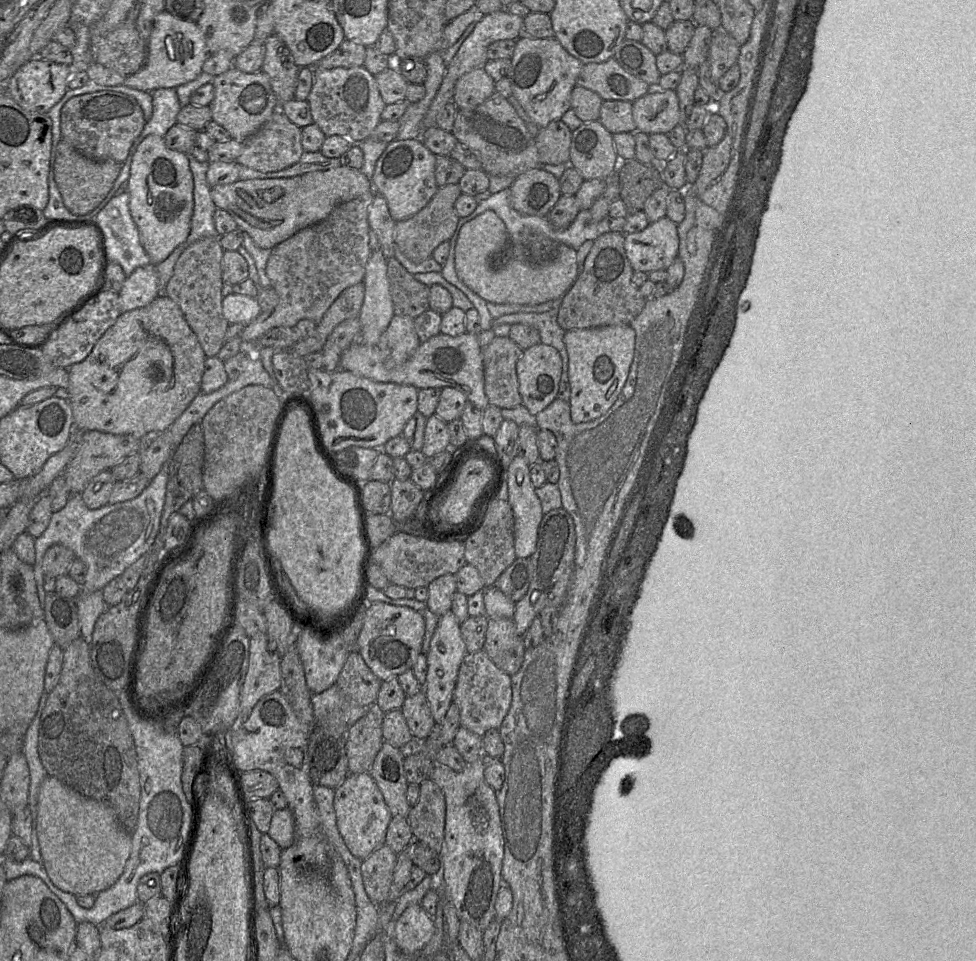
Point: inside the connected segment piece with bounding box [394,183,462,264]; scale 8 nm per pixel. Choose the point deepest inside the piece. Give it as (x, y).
(417, 238)

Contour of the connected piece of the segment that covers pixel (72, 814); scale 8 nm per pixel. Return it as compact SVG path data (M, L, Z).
M50 775L39 788L37 830L48 876L55 886L74 895L97 894L111 887L131 853L132 835L120 825L111 807L83 796Z

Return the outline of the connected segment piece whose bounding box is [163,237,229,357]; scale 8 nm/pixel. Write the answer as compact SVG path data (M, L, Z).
M217 237L203 238L188 245L177 259L173 274L163 292L180 307L188 325L198 337L206 357L217 355L225 342L229 327L222 309L223 252Z

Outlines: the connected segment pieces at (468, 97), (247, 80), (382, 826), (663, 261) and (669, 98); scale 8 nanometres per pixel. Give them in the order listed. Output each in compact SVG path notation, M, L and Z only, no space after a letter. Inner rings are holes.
M484 67L467 72L455 85L453 98L455 105L460 110L479 106L496 92L494 83Z
M234 66L213 78L212 120L228 131L232 139L244 141L257 132L277 111L279 103L268 75L262 70L243 72Z
M369 773L349 774L335 789L334 809L338 830L349 851L364 860L385 844L392 819L384 797Z
M665 216L643 231L625 234L624 248L635 272L667 271L679 254L678 225Z
M651 89L633 102L633 119L637 131L651 134L668 134L681 124L681 110L674 90Z

